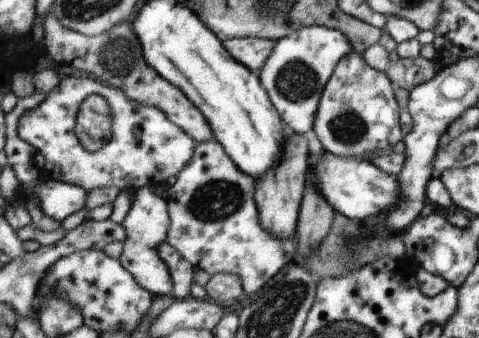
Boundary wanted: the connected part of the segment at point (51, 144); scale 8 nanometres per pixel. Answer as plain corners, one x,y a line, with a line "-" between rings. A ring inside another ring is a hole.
71,76
63,79
47,100
33,112
27,112
20,120
20,135
33,144
44,156
46,176
90,191
96,188
117,187
136,192
145,186
167,182
188,164
196,144
177,123
171,122
157,106
143,106
129,98
124,90
109,86
87,76
-
93,94
105,98
113,110
112,139
98,151
89,151
80,142
76,122
81,104

